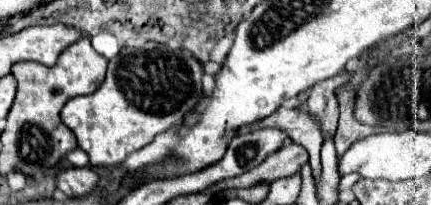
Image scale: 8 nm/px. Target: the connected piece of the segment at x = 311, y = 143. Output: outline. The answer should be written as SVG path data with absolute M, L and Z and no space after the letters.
M298 96L293 97L285 101L282 106L286 108L297 109L285 109L285 107L279 107L273 115L261 119L261 121L255 121L253 125L247 125L243 131L239 131L237 135L245 135L245 133L253 133L253 131L259 131L259 129L267 129L267 127L277 127L281 129L283 133L287 133L287 137L295 143L301 143L309 153L309 164L312 169L312 174L315 183L319 181L321 175L321 160L320 151L321 143L321 129L319 129L319 121L317 117L313 117L307 109L301 109L303 103L300 103Z

